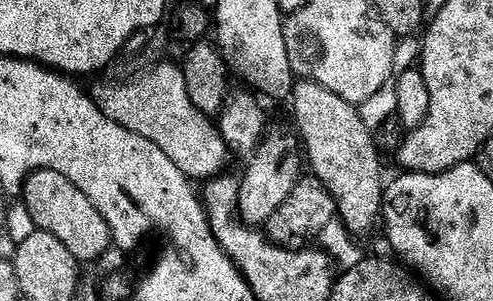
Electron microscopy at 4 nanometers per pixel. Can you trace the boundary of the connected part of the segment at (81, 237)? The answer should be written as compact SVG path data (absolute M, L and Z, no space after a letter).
M44 168L32 172L23 183L21 202L29 210L36 229L53 234L53 238L57 238L80 262L99 260L107 251L112 251L111 231L105 218L101 218L97 206L93 206L93 202L89 202L89 198L85 198L69 178L65 178L65 174Z

